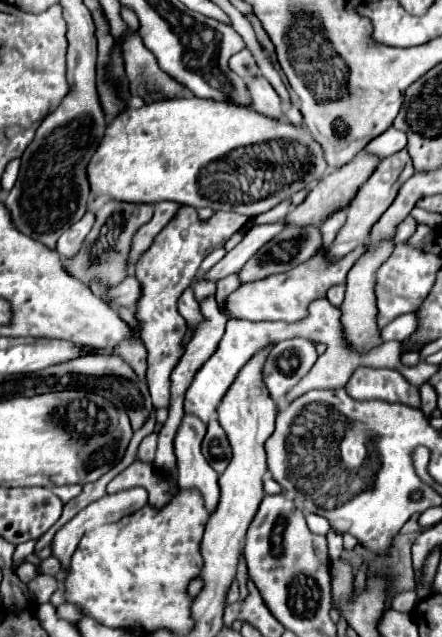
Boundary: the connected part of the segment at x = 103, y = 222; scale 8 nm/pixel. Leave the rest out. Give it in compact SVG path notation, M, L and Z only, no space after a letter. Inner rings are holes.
M114 199L106 201L96 213L96 223L86 237L82 251L74 259L66 259L64 267L74 273L74 277L82 279L82 283L90 283L94 275L106 275L106 279L110 277L110 283L120 283L126 277L126 251L130 251L130 239L142 223L152 219L152 213L154 205L150 203L126 203Z

